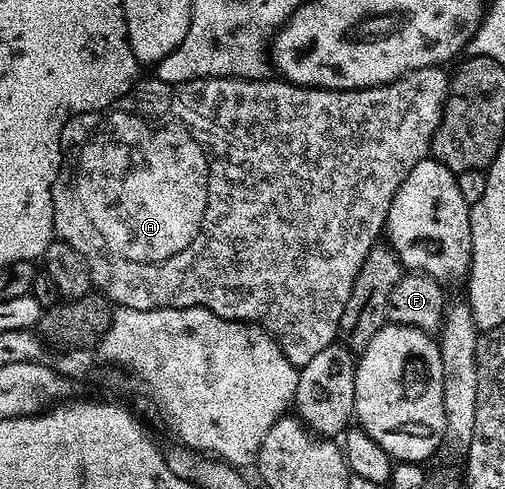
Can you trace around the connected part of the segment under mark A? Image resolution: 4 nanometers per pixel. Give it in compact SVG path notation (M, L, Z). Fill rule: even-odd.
M441 66L419 68L385 86L368 86L362 90L321 90L317 86L296 86L284 80L269 82L252 78L196 78L185 82L185 90L177 94L185 106L177 106L177 102L169 106L173 114L165 114L165 110L161 110L157 118L149 118L145 110L135 110L133 106L129 110L110 108L78 114L61 129L61 173L59 180L53 184L54 235L81 254L85 267L89 269L90 283L110 303L126 310L163 310L168 306L182 310L188 306L202 306L220 318L260 326L275 339L278 349L292 366L305 366L311 356L330 346L338 337L347 296L351 296L355 276L367 252L382 233L395 192L403 184L407 172L411 172L411 168L415 168L415 164L430 153L433 133L441 122L445 96L449 90L450 75L443 71ZM187 96L203 96L203 112L211 112L211 120L217 120L217 126L237 134L239 142L247 148L247 156L237 156L241 170L225 172L225 182L219 182L219 174L215 174L213 186L209 182L211 120L191 108L187 104Z

